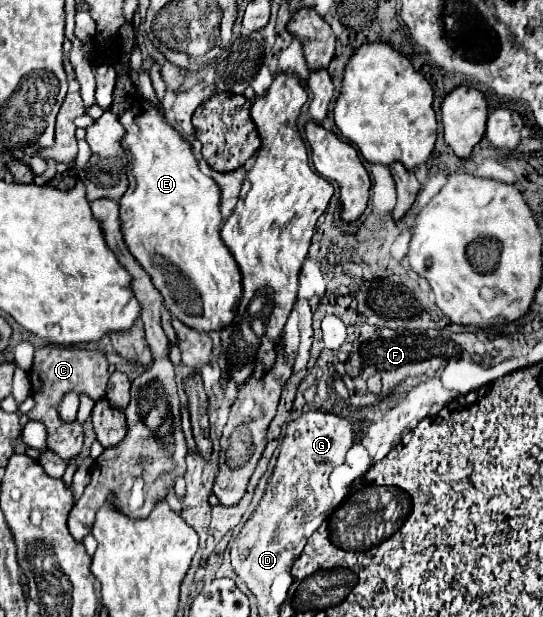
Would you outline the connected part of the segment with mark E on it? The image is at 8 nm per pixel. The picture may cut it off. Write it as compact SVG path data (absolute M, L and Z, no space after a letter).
M136 98L132 106L120 116L120 124L126 134L120 144L128 152L132 166L132 180L126 194L120 198L120 228L124 242L136 262L148 272L152 284L164 298L164 306L180 322L200 332L220 330L224 324L234 320L236 308L242 298L242 274L230 250L220 240L220 190L218 184L204 176L192 156L190 144L160 112L160 106L150 104L146 98Z

